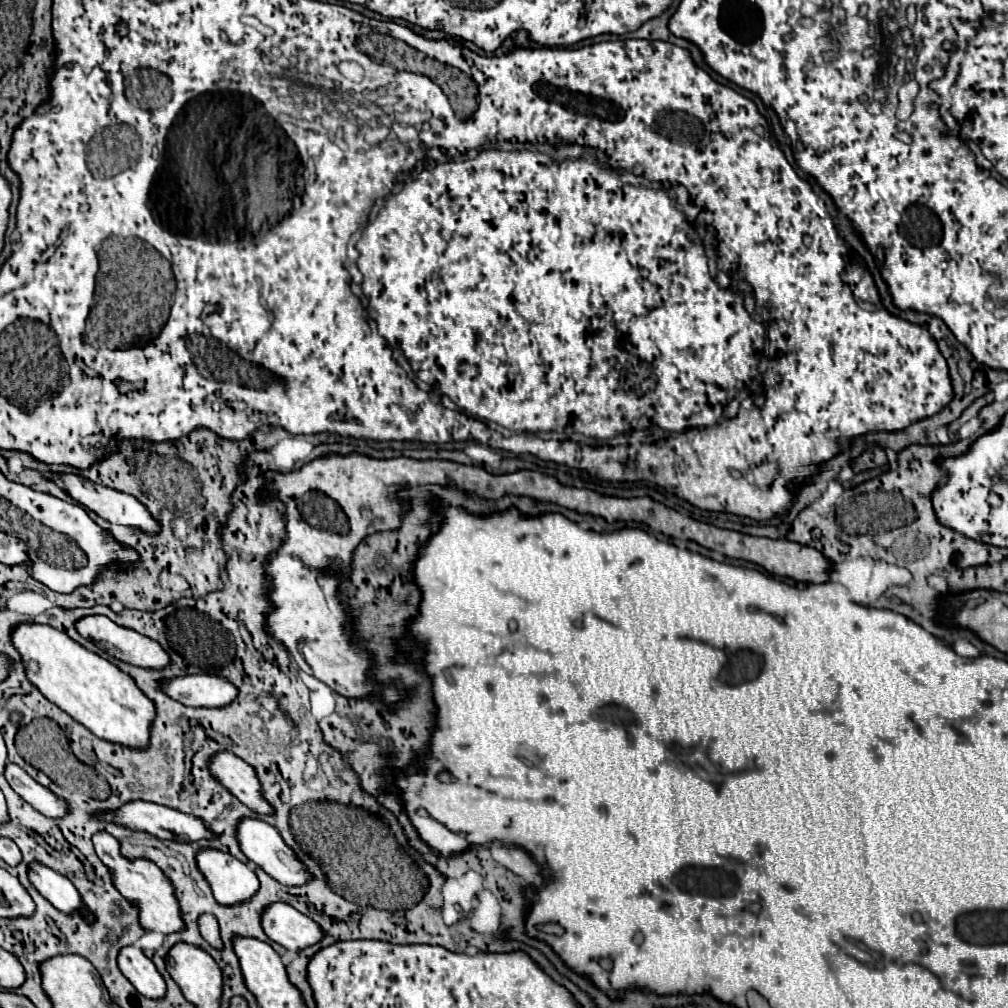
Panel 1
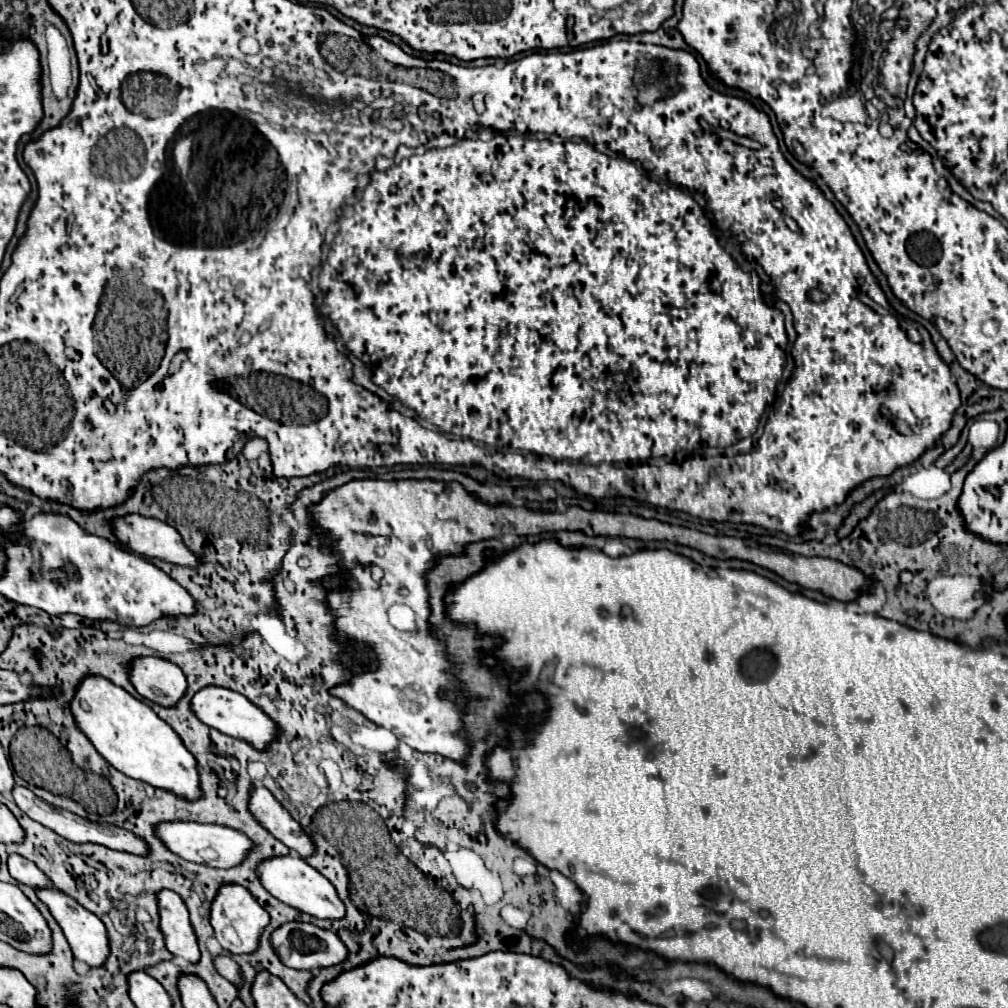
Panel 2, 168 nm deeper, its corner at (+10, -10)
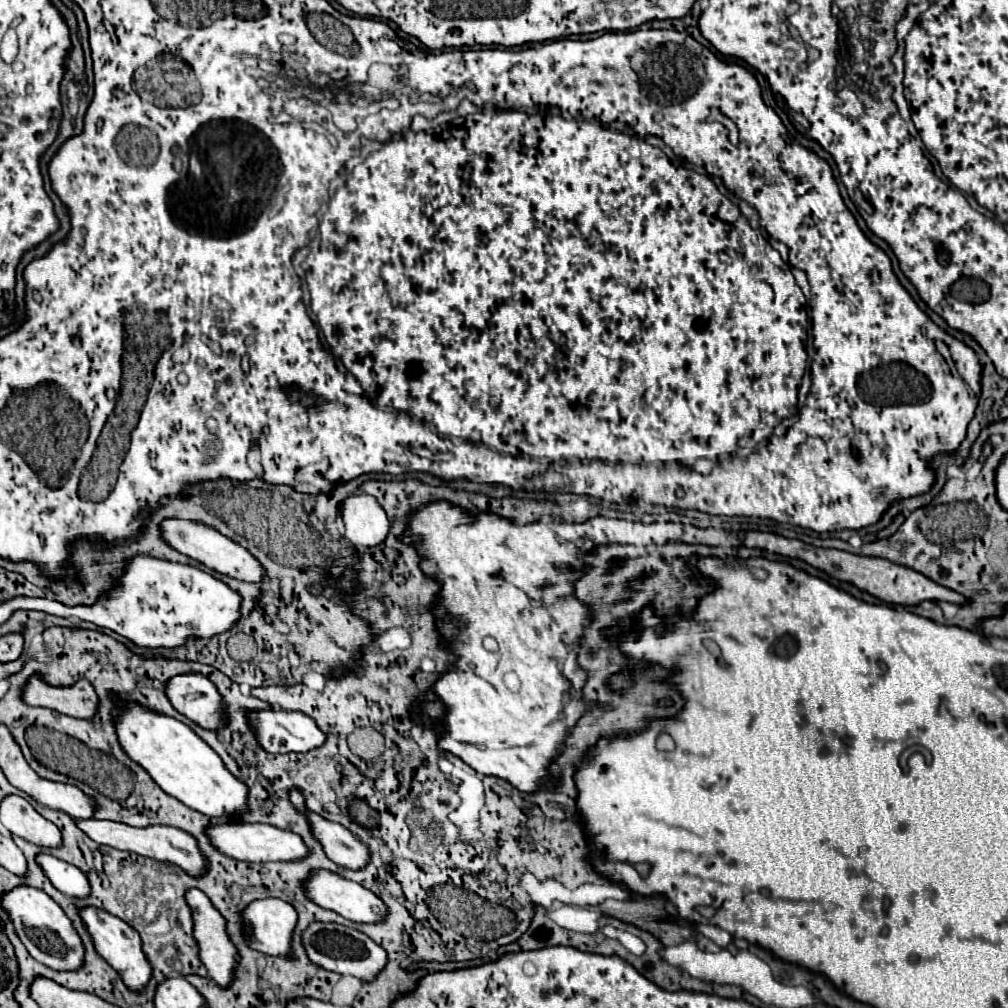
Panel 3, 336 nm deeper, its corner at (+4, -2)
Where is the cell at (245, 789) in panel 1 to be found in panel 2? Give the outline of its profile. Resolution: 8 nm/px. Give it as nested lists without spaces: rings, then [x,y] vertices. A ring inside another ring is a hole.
[[[250,786],[248,810],[262,828],[266,828],[276,840],[286,844],[290,850],[296,850],[302,858],[314,852],[310,836],[302,832],[300,824],[290,818],[288,810],[284,810],[280,802],[276,802],[276,798],[272,798],[272,794],[264,786]]]

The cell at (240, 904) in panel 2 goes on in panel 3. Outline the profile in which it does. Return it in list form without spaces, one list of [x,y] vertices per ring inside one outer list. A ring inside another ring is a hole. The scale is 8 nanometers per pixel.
[[[264,898],[242,912],[242,926],[254,950],[268,956],[292,958],[292,934],[298,914],[290,902]]]

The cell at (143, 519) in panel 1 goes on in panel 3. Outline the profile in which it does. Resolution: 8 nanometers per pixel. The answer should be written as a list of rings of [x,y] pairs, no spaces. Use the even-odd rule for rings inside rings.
[[[164,520],[162,534],[164,534],[164,540],[172,548],[202,562],[204,566],[208,566],[210,570],[214,570],[218,574],[226,574],[226,576],[232,576],[242,582],[260,582],[266,576],[264,566],[254,558],[254,554],[250,554],[246,548],[242,548],[234,540],[222,536],[218,530],[214,530],[210,526],[202,526],[202,524],[190,522],[190,520]]]

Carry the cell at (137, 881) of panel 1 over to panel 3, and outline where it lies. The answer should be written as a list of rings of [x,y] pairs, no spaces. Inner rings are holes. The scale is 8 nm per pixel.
[[[192,888],[186,892],[186,902],[194,914],[194,938],[198,940],[198,948],[200,948],[200,958],[204,962],[204,966],[208,968],[210,980],[214,980],[220,988],[230,988],[234,982],[234,972],[238,968],[238,948],[236,944],[230,940],[228,932],[226,932],[226,920],[224,916],[214,908],[214,904],[210,902],[210,898],[200,892],[198,888]]]

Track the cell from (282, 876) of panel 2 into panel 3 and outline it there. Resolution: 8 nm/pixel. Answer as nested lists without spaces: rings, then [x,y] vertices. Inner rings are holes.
[[[316,870],[310,876],[310,880],[306,880],[306,894],[310,894],[310,900],[316,902],[318,906],[334,910],[334,912],[338,912],[340,916],[344,916],[352,922],[376,924],[376,922],[382,922],[388,916],[386,904],[374,892],[370,892],[364,886],[360,886],[356,882],[350,882],[350,880],[346,880],[346,878],[342,878],[334,872],[328,872],[328,870]]]

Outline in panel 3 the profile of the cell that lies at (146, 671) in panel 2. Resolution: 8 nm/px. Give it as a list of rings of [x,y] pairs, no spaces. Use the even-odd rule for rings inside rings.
[[[182,674],[170,678],[166,694],[180,714],[206,730],[220,730],[228,724],[224,698],[202,674]]]

